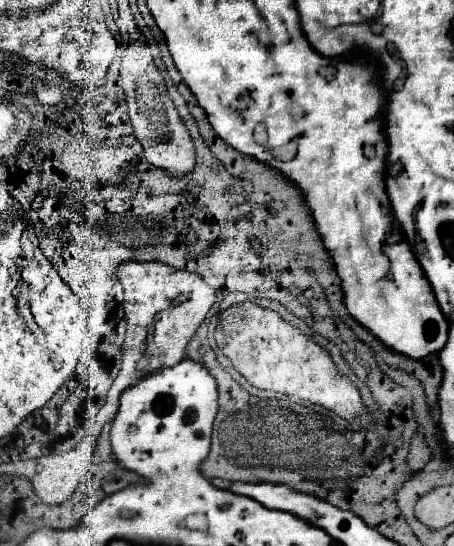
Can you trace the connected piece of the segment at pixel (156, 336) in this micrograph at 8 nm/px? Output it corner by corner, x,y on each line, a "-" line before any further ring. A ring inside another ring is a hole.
123,261
117,267
117,279
125,291
127,337
121,347
123,363
115,383
109,389
105,405
115,405
123,389
135,385
141,377
161,367
173,367
185,357
185,349
207,311
215,303
215,291
201,281
199,275
173,269
159,261
139,263

